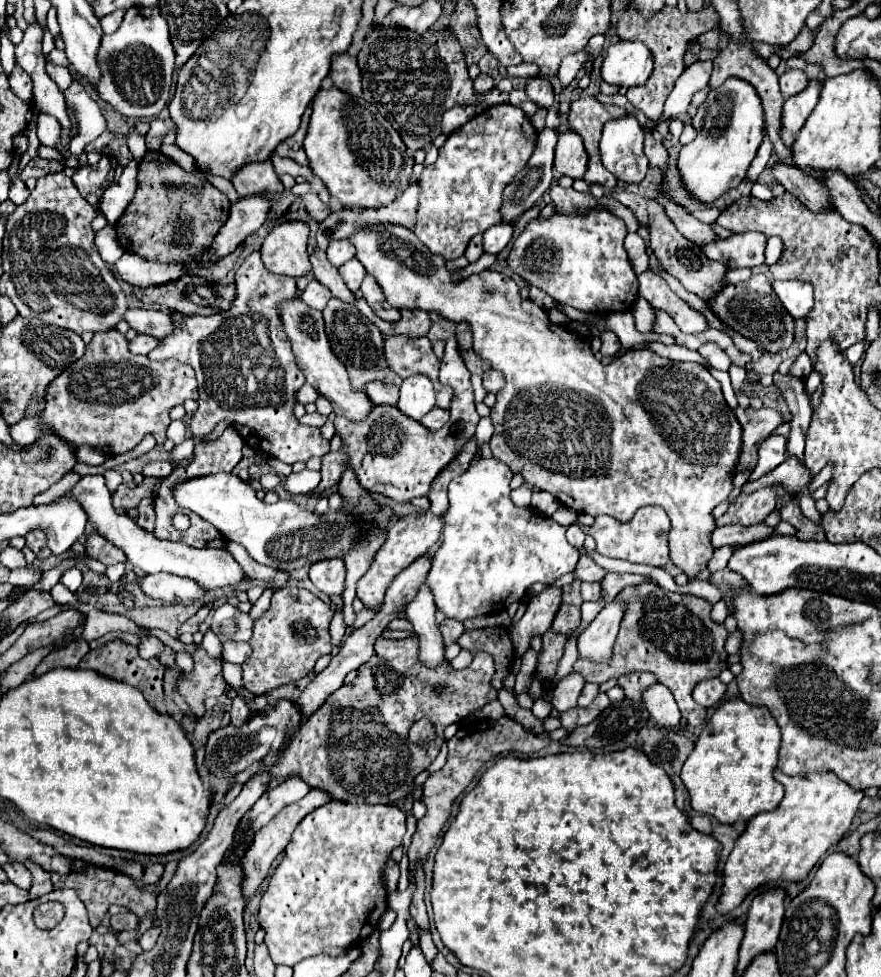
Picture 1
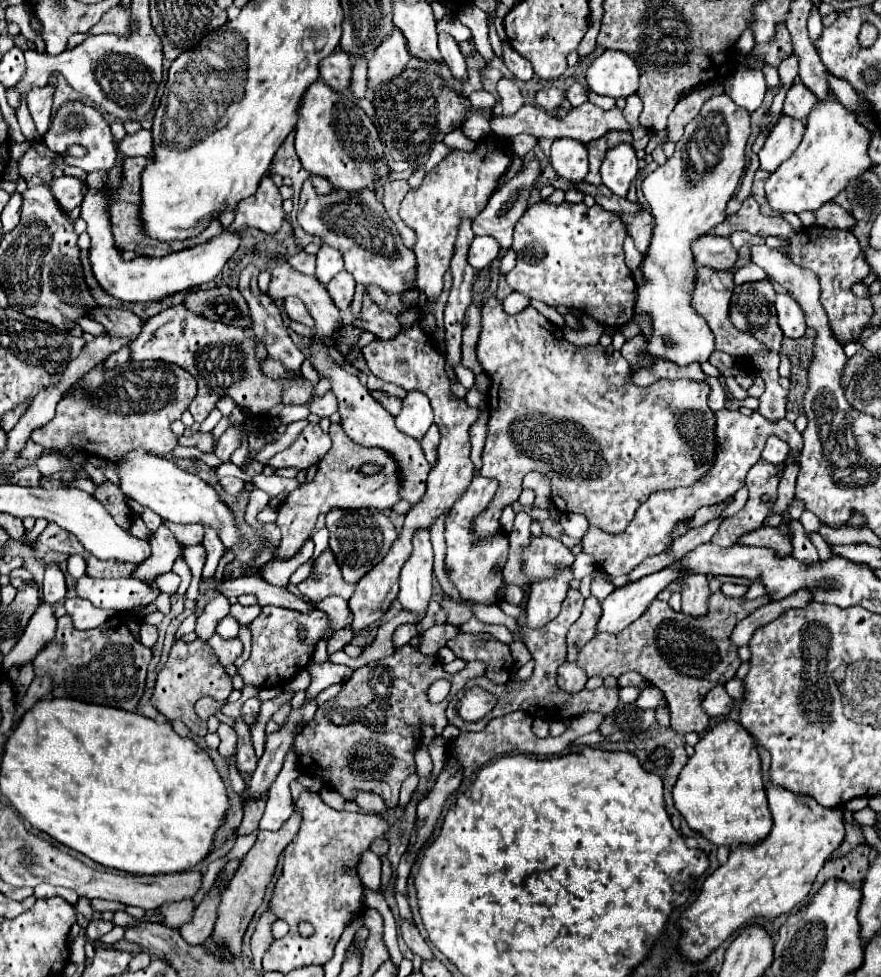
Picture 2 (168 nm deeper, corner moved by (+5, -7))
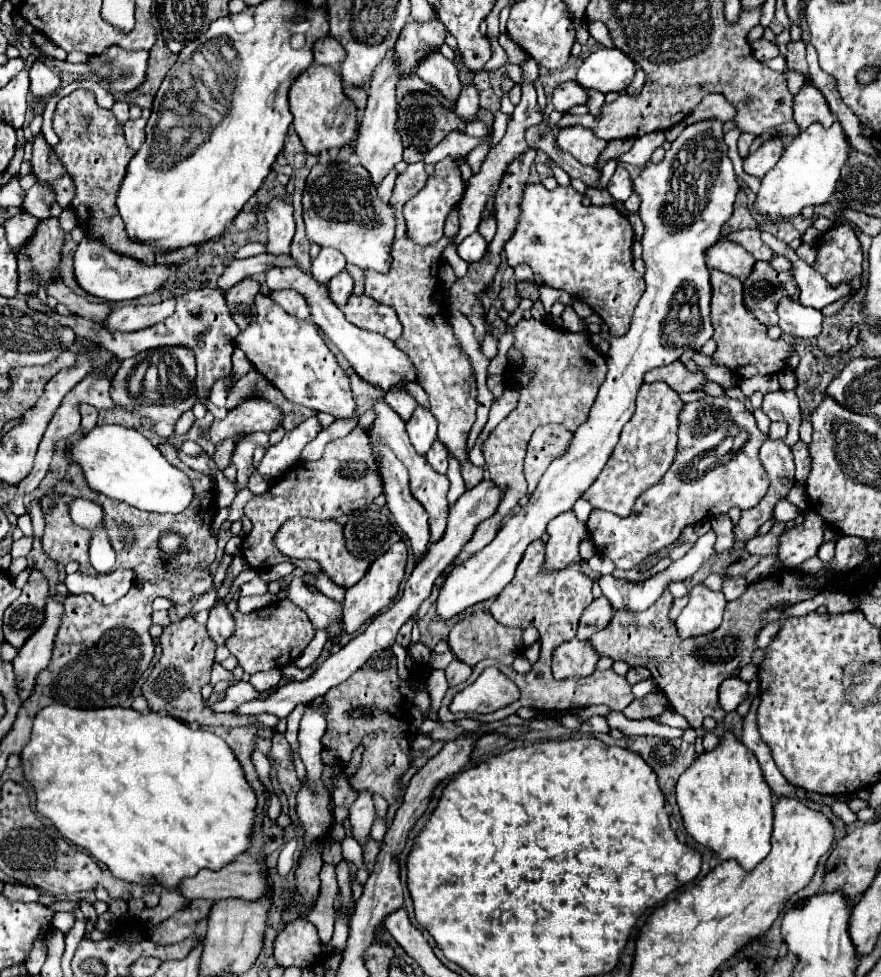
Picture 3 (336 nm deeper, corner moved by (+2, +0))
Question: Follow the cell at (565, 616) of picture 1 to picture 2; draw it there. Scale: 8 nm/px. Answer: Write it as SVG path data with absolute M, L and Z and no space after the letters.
M589 596L585 600L585 608L579 616L579 620L571 626L569 634L567 634L567 660L575 662L577 658L577 652L595 636L597 632L597 622L601 618L601 604L595 596Z

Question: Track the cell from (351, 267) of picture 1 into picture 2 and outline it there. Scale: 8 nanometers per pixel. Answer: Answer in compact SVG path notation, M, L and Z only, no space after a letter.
M339 272L329 284L327 284L327 290L333 298L333 302L337 304L339 310L347 310L351 300L353 300L353 290L355 290L355 280L349 272Z

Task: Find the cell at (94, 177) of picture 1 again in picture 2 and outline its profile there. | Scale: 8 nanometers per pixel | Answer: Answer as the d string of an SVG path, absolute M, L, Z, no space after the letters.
M71 176L53 178L49 182L49 190L53 190L53 196L57 198L57 204L61 208L65 208L65 212L81 206L81 202L83 202L81 186L83 186L83 182L77 180L77 178L71 178Z

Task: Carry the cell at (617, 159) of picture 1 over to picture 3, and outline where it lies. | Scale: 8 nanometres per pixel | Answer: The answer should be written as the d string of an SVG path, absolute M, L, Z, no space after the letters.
M618 167L612 175L612 179L608 181L608 187L610 195L616 199L616 201L626 201L630 195L632 195L632 177L628 173L628 169L624 167Z

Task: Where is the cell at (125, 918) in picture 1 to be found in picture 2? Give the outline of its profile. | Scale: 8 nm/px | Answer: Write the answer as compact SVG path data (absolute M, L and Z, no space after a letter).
M91 918L87 922L87 936L91 942L99 942L99 938L103 934L107 934L111 928L113 928L113 922L105 922L101 918Z

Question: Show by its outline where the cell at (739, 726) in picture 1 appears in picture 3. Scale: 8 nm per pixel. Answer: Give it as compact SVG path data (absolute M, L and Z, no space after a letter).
M724 731L716 749L700 753L692 767L678 779L676 803L686 831L698 843L718 853L720 861L736 859L744 869L754 869L768 855L774 807L772 793L756 755L732 731Z

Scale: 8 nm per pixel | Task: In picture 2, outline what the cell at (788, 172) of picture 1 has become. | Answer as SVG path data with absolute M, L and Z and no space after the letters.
M829 202L829 204L821 206L821 210L815 210L815 216L817 216L817 226L829 228L829 230L831 228L853 230L857 224L857 220L835 202Z

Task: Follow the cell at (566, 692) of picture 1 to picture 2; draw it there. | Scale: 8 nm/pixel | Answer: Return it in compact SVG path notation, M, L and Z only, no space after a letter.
M563 662L557 668L557 686L565 692L579 692L585 688L587 674L575 662Z

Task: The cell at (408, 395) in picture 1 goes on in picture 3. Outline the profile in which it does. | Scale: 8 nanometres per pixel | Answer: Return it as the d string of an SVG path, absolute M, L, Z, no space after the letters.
M418 403L412 417L406 421L406 431L410 435L410 441L412 441L414 449L420 455L426 455L428 447L436 439L436 425L438 425L438 421L432 415L432 411Z

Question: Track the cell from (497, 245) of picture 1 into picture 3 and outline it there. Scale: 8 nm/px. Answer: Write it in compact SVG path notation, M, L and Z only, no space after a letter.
M472 233L468 239L464 239L464 243L458 247L458 255L468 261L468 263L476 263L484 257L488 249L488 243L486 239L480 235L480 233Z

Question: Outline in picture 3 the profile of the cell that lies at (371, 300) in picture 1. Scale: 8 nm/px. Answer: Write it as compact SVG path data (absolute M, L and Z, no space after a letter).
M352 295L342 307L342 313L356 327L380 333L390 341L396 341L402 335L402 325L396 311L390 305L382 305L368 295Z

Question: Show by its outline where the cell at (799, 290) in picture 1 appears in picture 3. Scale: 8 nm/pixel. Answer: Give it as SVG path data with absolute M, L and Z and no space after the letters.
M784 297L778 307L778 317L780 323L778 327L794 337L802 337L802 339L810 339L816 337L820 333L822 327L822 313L814 307L804 307L798 301L792 301L790 297Z

